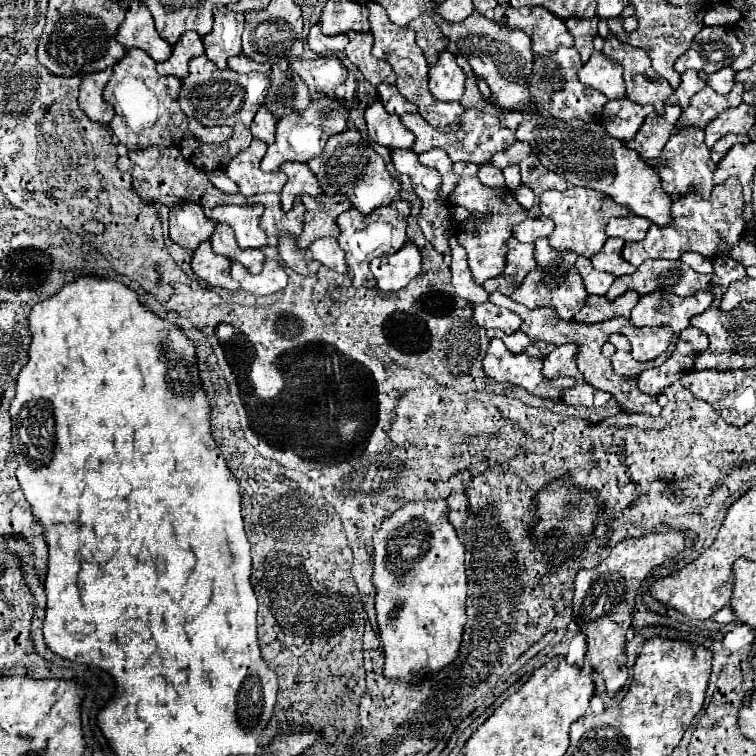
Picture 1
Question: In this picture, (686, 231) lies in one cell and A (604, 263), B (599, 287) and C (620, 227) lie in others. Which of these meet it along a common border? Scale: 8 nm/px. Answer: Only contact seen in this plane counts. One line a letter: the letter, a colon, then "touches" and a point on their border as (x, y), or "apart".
A: touches (624, 257)
B: apart
C: touches (641, 239)

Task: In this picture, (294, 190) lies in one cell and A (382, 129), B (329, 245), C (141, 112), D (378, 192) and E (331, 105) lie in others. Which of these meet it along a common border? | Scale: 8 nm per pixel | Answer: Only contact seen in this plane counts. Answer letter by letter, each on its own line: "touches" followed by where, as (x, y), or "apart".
A: apart
B: apart
C: apart
D: touches (316, 176)
E: touches (292, 161)

